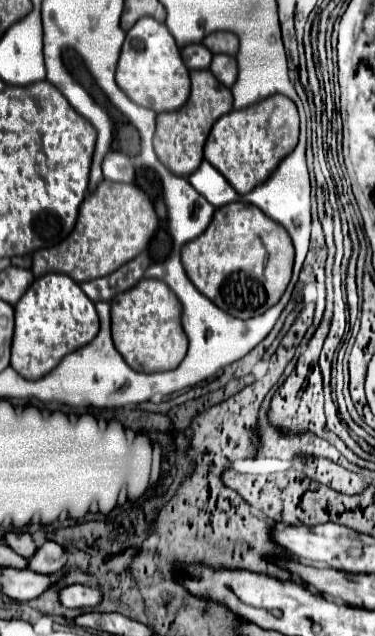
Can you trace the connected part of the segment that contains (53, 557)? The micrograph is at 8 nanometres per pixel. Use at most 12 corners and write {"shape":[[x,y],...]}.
{"shape":[[47,541],[33,555],[31,569],[59,573],[69,561],[61,545]]}

